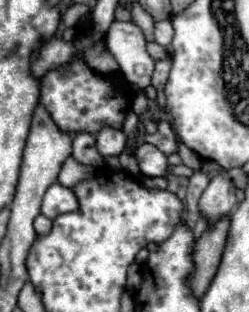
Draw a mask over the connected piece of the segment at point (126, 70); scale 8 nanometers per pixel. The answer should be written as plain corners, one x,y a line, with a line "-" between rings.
112,22
110,30
106,32
106,46
108,46
110,54
116,58
118,66
120,66
120,72
124,74
124,78
130,84
136,84
140,90
150,86
150,78
152,78
156,60
146,52
144,32
134,22

